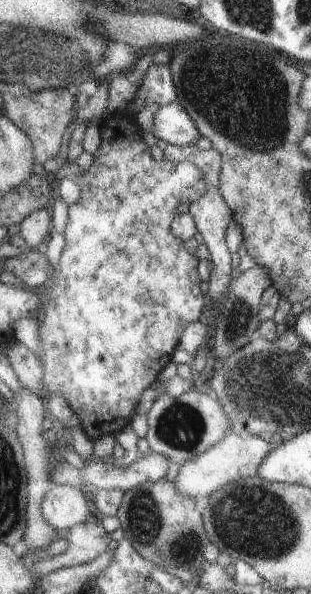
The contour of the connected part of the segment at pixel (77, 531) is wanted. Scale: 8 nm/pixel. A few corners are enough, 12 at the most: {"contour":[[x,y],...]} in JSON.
{"contour":[[89,519],[72,525],[60,554],[35,563],[51,569],[86,564],[108,549],[110,534]]}

